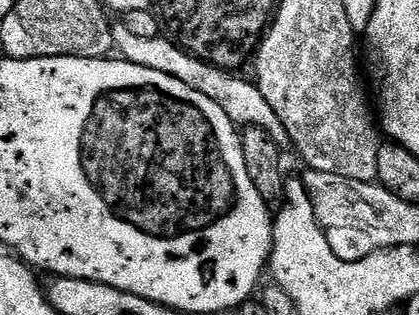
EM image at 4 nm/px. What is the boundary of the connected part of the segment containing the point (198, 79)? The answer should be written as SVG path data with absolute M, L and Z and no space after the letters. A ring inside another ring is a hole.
M120 22L114 24L114 47L121 59L136 66L144 66L148 70L160 70L160 74L168 74L184 82L184 86L200 90L200 94L204 94L204 98L212 98L212 102L216 102L216 106L220 106L220 110L224 110L224 114L228 114L228 118L236 126L264 130L272 134L272 138L279 146L291 143L291 138L284 130L280 118L276 118L272 106L268 106L268 98L260 94L257 83L250 81L249 84L248 81L241 80L241 75L228 72L225 68L205 64L204 61L191 56L186 49L178 47L173 39L163 38L161 35L156 38L139 38L129 30L124 30Z

